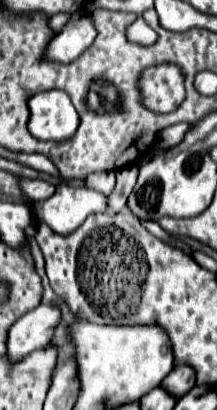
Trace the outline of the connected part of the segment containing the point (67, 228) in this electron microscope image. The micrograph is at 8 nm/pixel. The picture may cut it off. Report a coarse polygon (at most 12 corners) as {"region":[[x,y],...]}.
{"region":[[62,180],[52,198],[34,204],[36,218],[72,234],[104,194]]}

